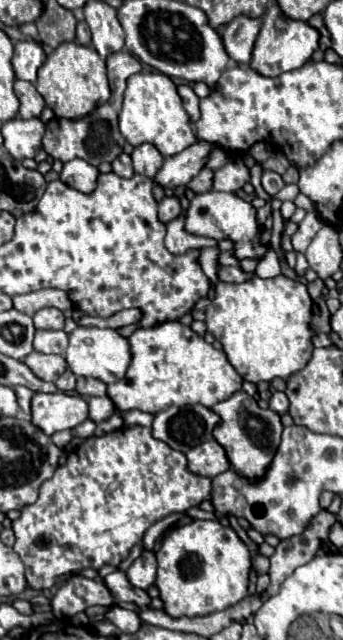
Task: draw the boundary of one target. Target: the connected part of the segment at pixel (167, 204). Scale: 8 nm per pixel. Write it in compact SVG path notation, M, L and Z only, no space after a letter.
M172 195L172 197L164 197L164 199L160 201L160 205L158 205L158 217L160 217L162 223L168 223L168 221L172 221L174 217L178 217L180 211L182 211L180 201L178 201L178 197L174 197L174 195Z

